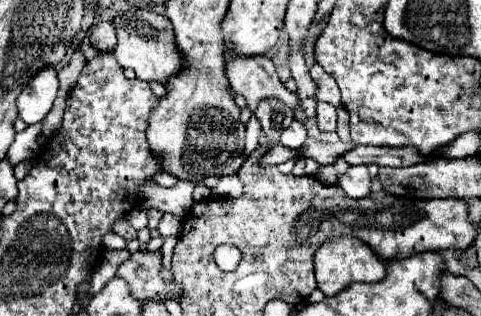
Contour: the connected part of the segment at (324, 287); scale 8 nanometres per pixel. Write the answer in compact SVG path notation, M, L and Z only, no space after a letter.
M340 237L334 241L324 243L316 255L314 255L314 265L316 265L316 281L318 281L318 289L324 295L336 295L342 289L350 287L352 283L378 283L382 279L386 279L386 267L384 261L378 259L374 255L374 251L370 247L366 247L366 243L354 239L354 237Z

